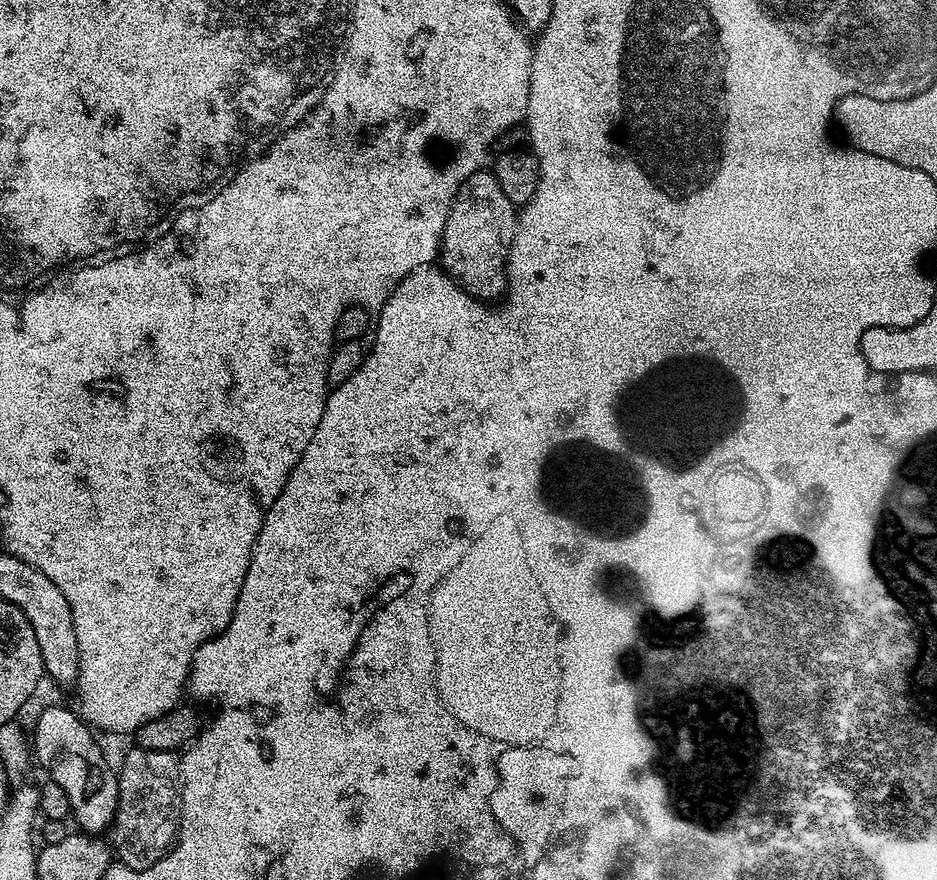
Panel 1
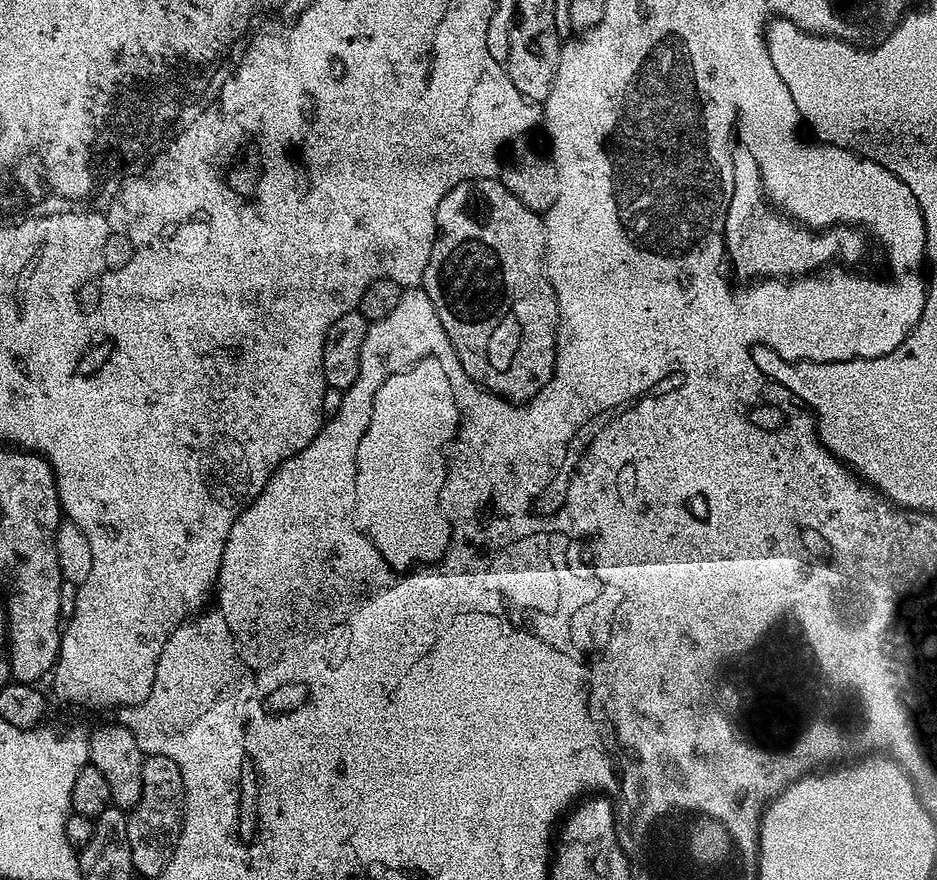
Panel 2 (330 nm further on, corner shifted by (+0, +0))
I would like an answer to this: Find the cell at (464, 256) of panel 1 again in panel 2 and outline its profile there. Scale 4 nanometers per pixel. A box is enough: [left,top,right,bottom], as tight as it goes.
[422,179,560,402]

